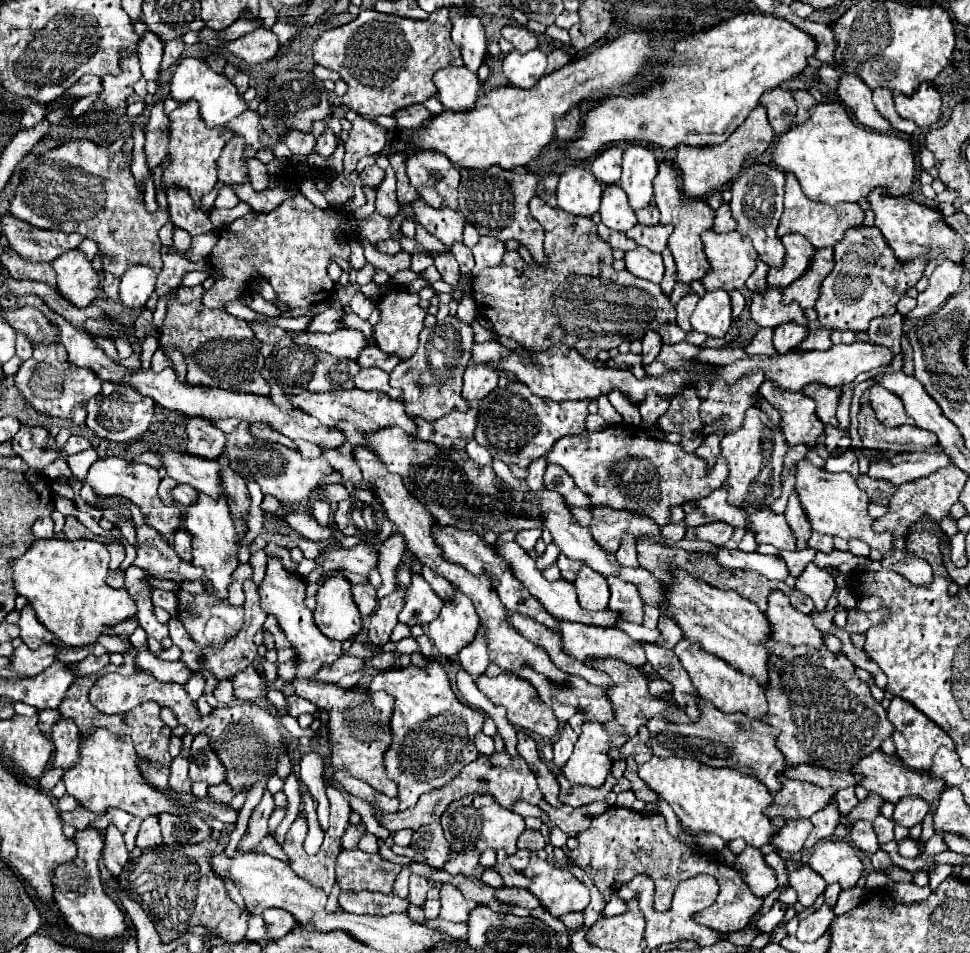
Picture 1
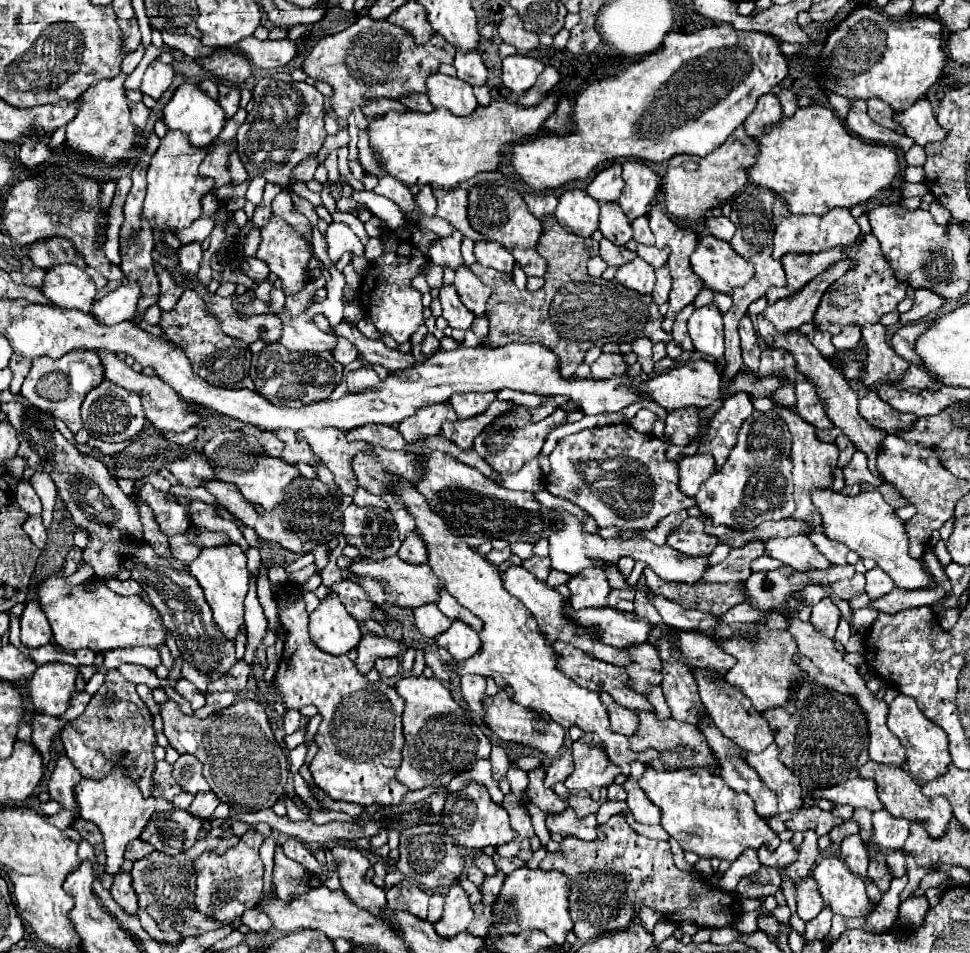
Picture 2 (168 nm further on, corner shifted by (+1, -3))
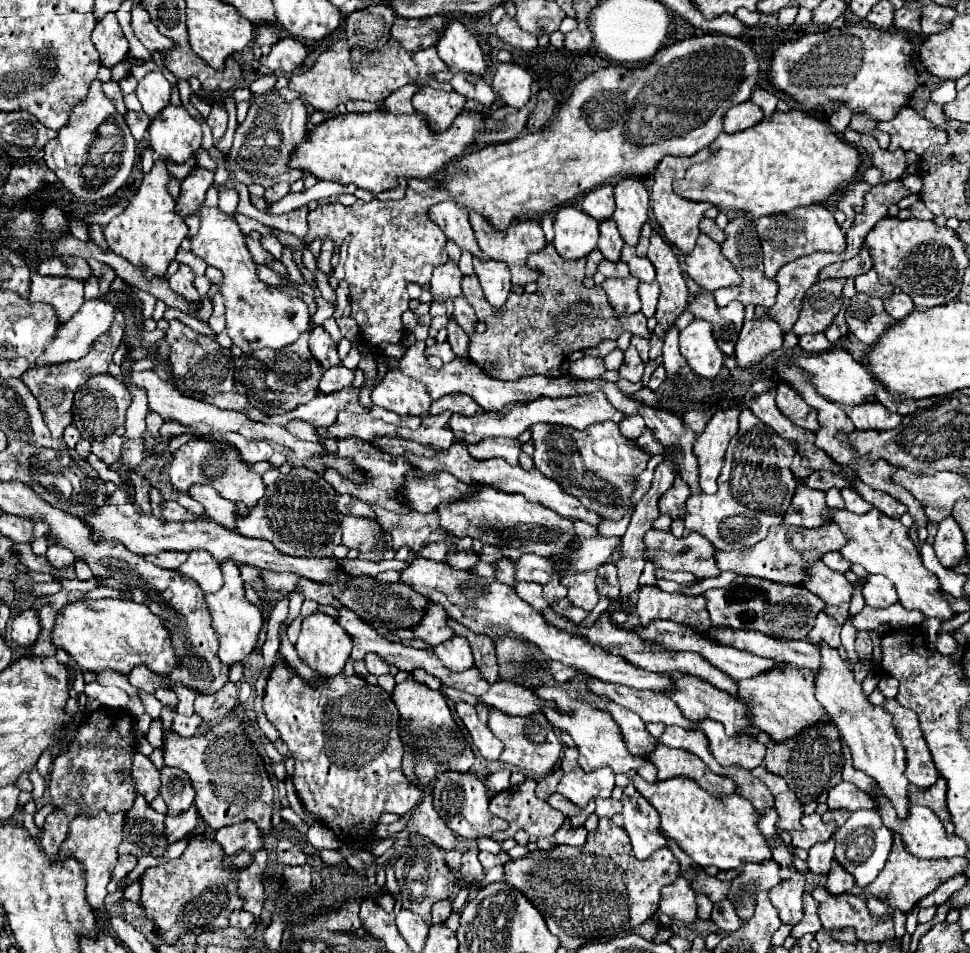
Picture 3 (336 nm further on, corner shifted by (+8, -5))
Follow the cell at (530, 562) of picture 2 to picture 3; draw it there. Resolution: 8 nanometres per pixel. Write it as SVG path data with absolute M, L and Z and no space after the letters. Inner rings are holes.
M506 558L494 562L494 576L496 576L496 580L506 582L508 586L514 586L514 570L512 568L514 568L514 562L506 560Z

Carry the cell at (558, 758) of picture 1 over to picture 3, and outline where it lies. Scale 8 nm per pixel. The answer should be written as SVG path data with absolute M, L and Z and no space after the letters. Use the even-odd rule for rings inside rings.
M556 770L556 772L552 772L552 774L544 776L544 778L538 778L536 796L538 796L540 800L548 800L548 796L556 792L556 786L558 786L560 778L562 778L562 770Z

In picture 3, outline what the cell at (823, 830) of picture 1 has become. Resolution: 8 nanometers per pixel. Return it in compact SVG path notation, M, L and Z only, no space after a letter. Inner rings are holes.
M796 872L790 880L774 886L768 896L778 908L782 924L798 924L802 920L802 894L804 894L804 876Z

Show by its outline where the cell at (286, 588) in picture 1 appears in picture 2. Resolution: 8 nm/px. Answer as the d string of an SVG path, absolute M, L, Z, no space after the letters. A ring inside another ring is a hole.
M293 584L279 586L275 590L275 602L285 630L285 650L279 660L275 684L285 698L285 708L301 710L313 704L323 716L319 732L315 734L319 752L309 766L315 784L333 800L361 806L401 804L407 786L397 782L395 770L401 764L401 748L405 744L401 732L403 698L399 698L391 684L367 682L347 654L331 656L311 642L307 630L309 612L301 588Z

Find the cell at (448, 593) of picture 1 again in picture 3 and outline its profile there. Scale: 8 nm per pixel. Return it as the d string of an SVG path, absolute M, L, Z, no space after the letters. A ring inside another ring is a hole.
M450 620L450 626L456 628L456 634L464 636L470 642L472 654L474 654L474 666L478 668L480 676L484 676L484 680L488 680L488 684L496 684L500 680L498 676L498 664L496 664L496 650L494 644L488 636L478 636L472 630L468 630L466 626L462 626L456 620Z

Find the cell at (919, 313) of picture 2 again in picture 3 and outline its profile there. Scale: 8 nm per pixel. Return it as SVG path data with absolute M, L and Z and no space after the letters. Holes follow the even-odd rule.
M894 288L892 296L884 300L884 310L894 318L894 320L902 320L908 316L908 312L914 310L914 304L910 300L908 294L900 292L900 288Z

